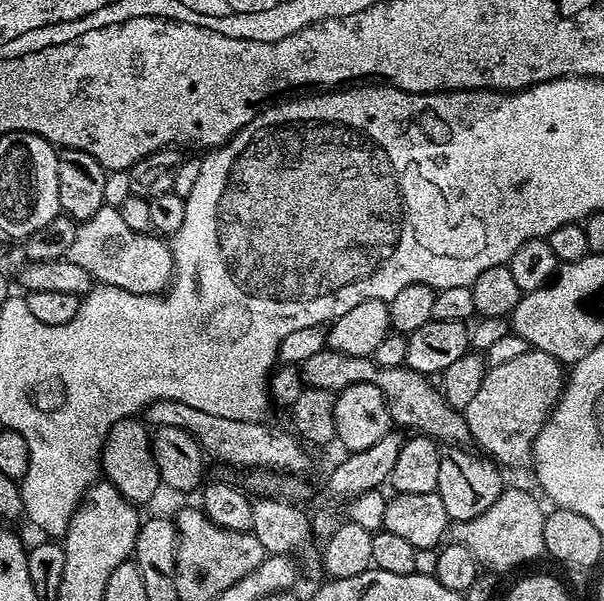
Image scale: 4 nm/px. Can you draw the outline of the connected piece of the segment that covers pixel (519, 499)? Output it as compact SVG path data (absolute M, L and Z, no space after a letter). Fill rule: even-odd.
M505 487L504 492L482 514L473 520L461 520L455 525L455 539L470 554L474 554L476 563L481 569L491 570L493 573L501 574L507 568L516 568L527 560L536 560L545 555L544 539L542 538L542 526L544 525L545 509L540 509L540 504L528 492L520 488Z

